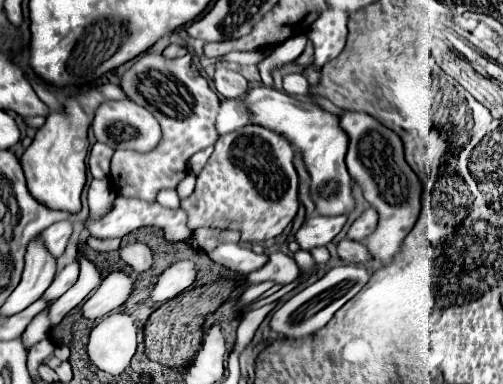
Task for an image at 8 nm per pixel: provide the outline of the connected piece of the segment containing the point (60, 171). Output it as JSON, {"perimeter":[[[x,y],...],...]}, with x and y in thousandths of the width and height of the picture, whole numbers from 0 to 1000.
{"perimeter":[[[191,221],[147,253],[135,253],[127,268],[127,294],[99,294],[91,320],[72,341],[68,367],[40,409],[40,430],[52,461],[52,487],[60,508],[91,534],[99,549],[131,549],[151,560],[159,549],[159,503],[171,477],[171,404],[179,372],[171,336],[183,320],[191,284],[211,263],[250,258],[247,237],[231,221]]]}

